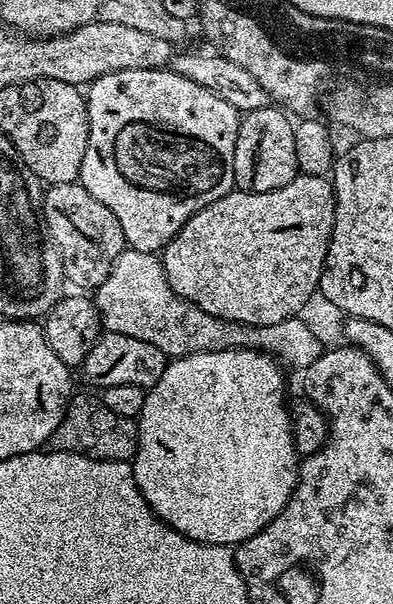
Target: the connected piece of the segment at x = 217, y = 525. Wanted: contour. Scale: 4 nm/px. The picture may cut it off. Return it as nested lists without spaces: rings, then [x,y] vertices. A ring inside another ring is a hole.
[[[230,348],[229,350],[213,350],[212,352],[194,352],[188,356],[174,357],[168,363],[165,374],[157,378],[152,388],[146,389],[145,406],[139,411],[137,427],[139,429],[139,445],[134,460],[130,461],[133,478],[145,498],[145,502],[155,512],[155,517],[163,520],[173,530],[185,534],[185,538],[196,540],[202,544],[225,544],[237,546],[253,534],[257,534],[291,500],[297,479],[297,453],[295,438],[288,405],[283,402],[284,369],[263,352],[254,352],[252,348]]]

